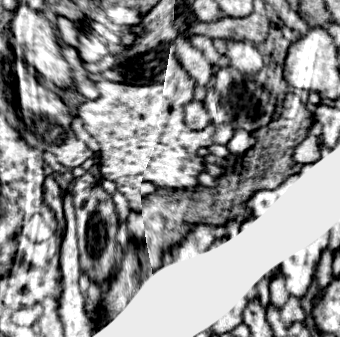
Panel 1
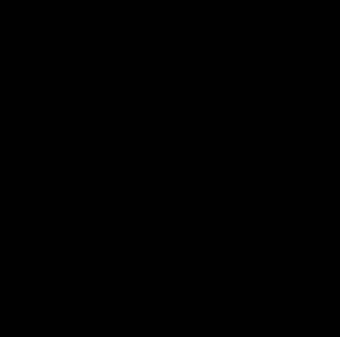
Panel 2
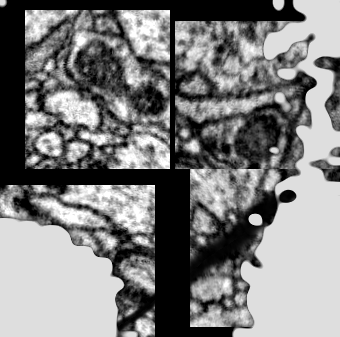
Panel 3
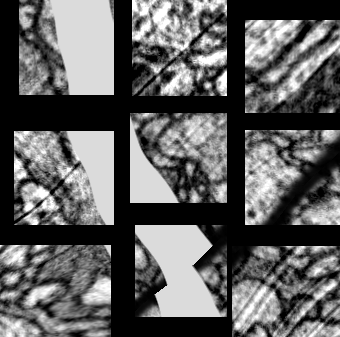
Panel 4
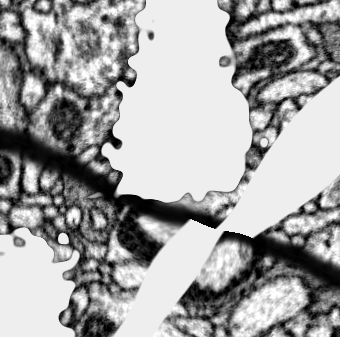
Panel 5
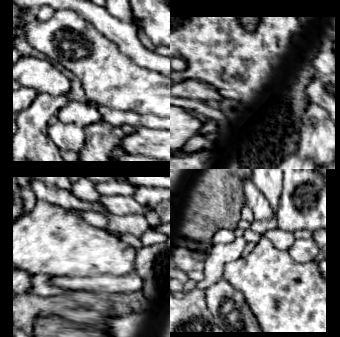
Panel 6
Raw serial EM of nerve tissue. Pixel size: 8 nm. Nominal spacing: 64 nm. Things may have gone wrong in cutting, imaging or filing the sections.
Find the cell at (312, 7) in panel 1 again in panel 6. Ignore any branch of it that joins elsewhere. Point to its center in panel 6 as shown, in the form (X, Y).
(56, 332)

